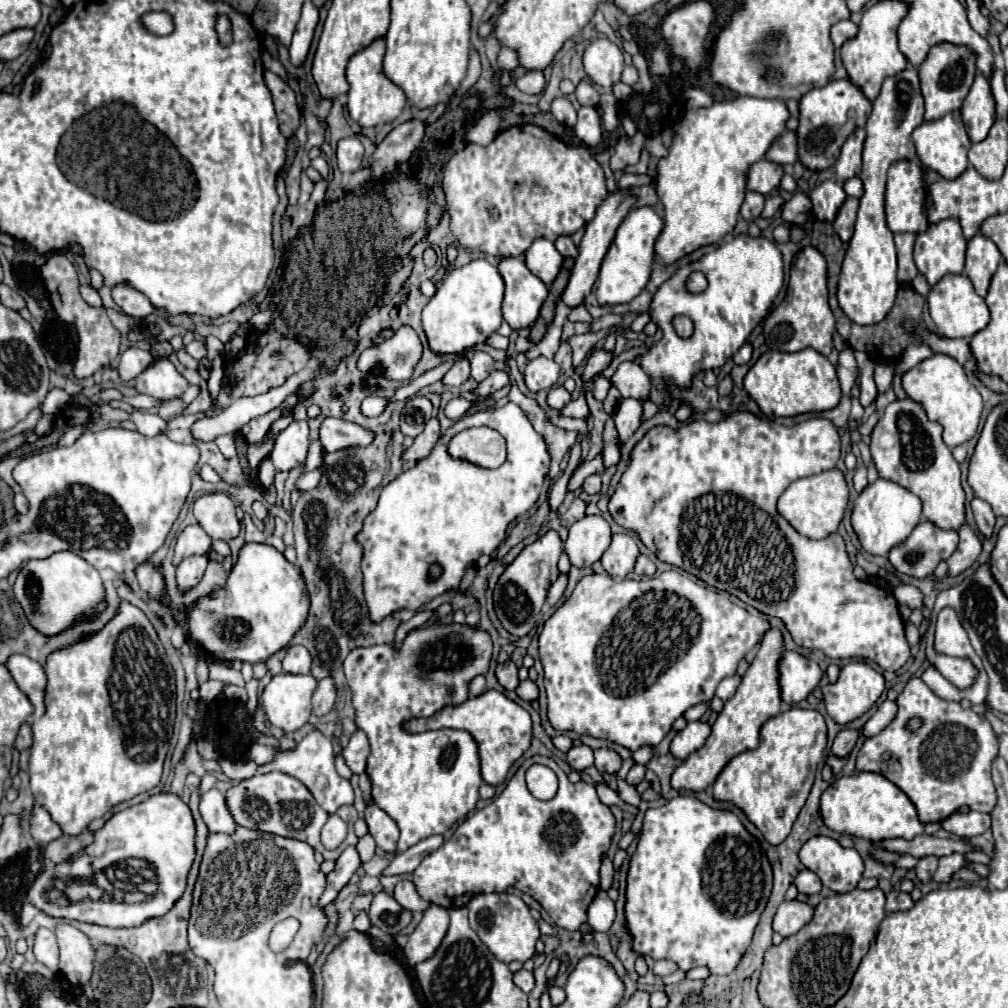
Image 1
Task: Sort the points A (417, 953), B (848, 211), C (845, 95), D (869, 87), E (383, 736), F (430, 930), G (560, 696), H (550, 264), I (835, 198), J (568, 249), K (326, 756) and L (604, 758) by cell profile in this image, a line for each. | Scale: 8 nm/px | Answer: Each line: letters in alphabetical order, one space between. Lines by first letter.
A F
B
C
D
E
G
H
I
J
K
L

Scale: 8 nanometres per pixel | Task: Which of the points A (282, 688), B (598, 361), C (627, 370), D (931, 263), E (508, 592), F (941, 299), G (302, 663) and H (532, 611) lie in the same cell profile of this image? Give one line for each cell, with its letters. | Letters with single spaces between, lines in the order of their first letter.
A
B
C
D
E H
F
G

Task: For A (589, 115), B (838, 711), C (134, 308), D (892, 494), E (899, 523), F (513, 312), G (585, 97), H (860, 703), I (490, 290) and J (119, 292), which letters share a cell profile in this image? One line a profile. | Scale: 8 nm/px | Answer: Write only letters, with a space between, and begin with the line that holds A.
A
B H
C J
D E
F
G
I

